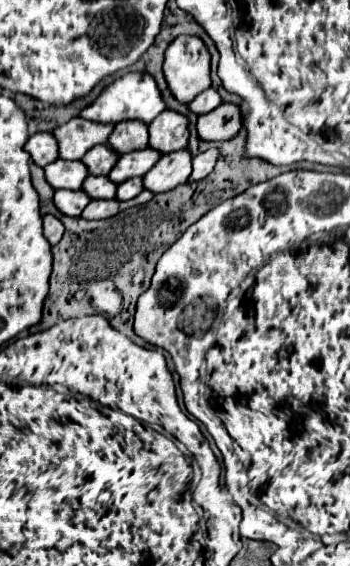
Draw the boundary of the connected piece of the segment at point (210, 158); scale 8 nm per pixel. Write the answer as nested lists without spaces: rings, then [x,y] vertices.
[[[208,149],[208,151],[204,151],[204,153],[200,153],[200,155],[196,155],[196,159],[194,159],[194,171],[192,171],[192,175],[190,175],[190,181],[194,179],[204,179],[208,173],[212,173],[212,169],[214,169],[214,165],[216,165],[216,161],[220,159],[220,149]]]

